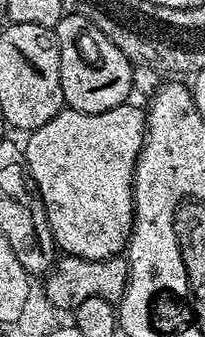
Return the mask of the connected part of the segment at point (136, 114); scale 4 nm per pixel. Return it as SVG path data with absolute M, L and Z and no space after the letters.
M124 103L100 113L82 113L65 107L25 141L27 172L45 203L45 215L56 246L66 256L104 261L120 256L126 250L131 225L135 221L135 201L131 190L135 186L135 160L147 136L144 110L131 104Z

